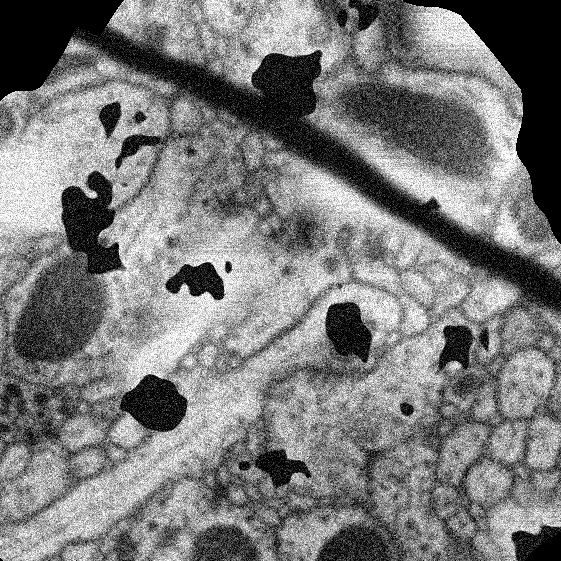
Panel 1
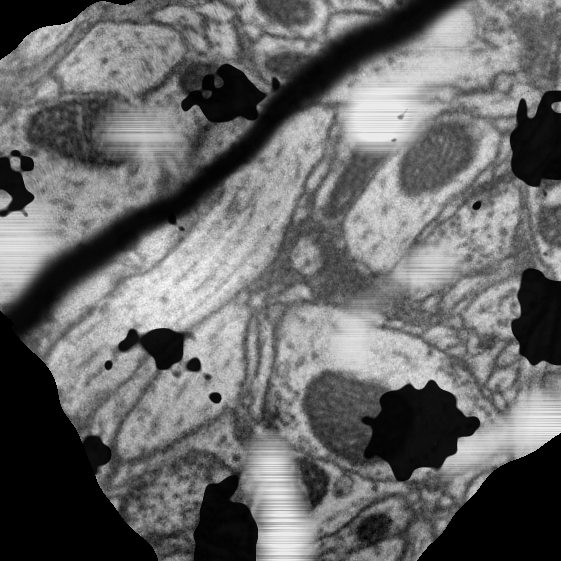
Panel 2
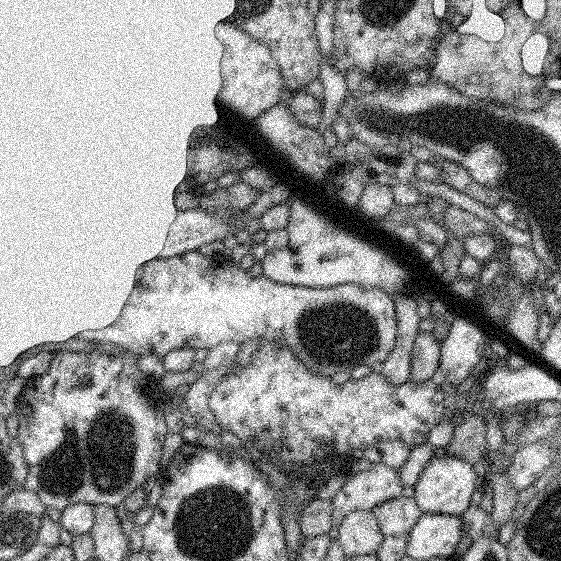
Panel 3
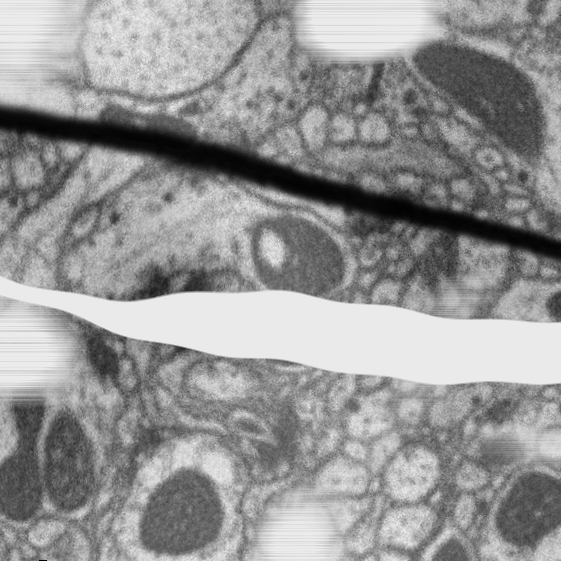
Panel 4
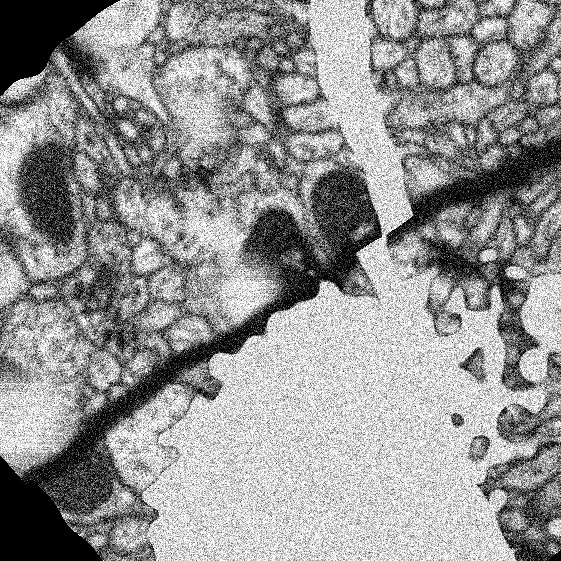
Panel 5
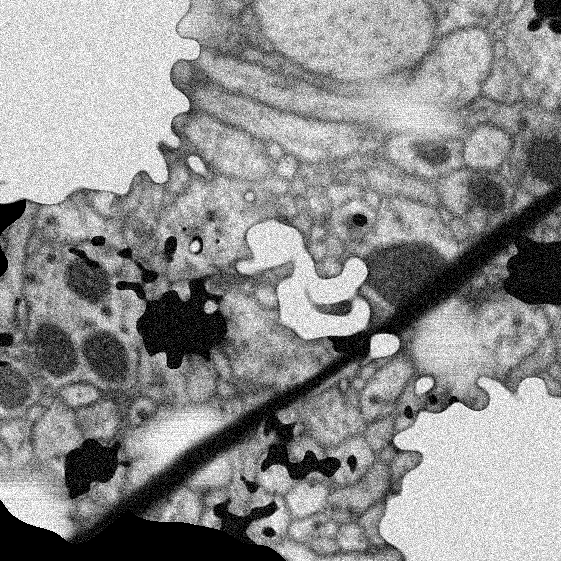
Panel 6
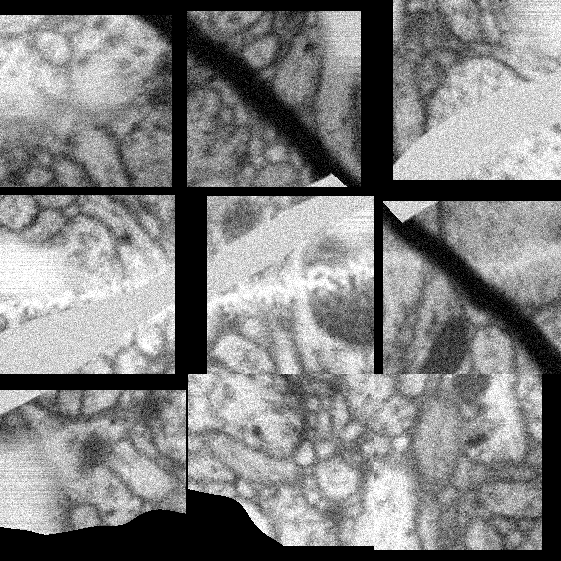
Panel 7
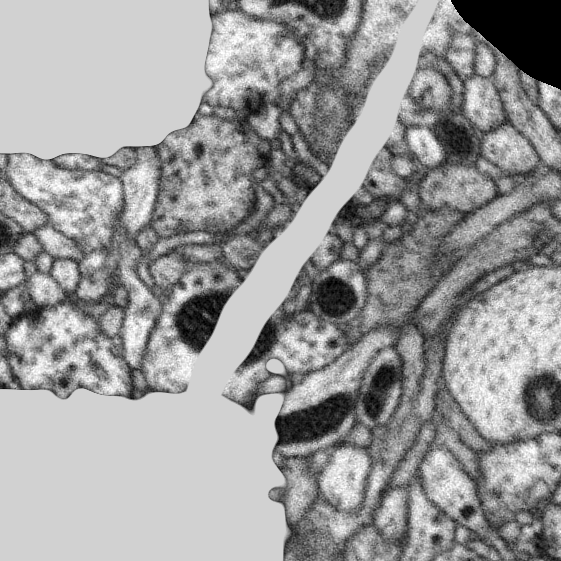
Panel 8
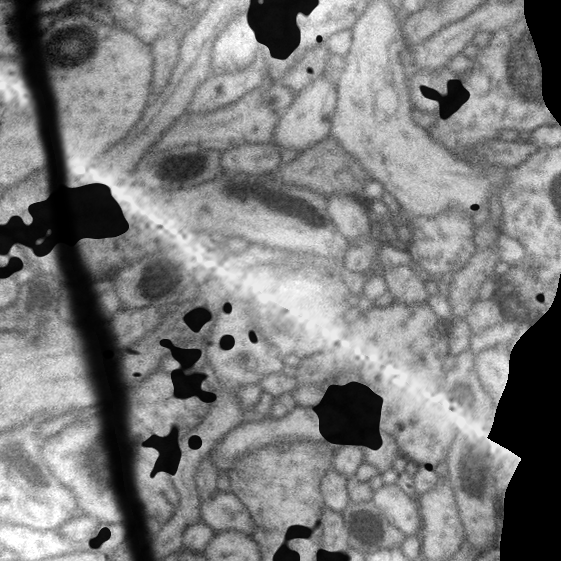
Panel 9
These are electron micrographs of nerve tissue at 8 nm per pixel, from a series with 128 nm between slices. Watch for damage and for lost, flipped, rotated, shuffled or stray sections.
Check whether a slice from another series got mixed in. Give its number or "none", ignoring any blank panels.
2

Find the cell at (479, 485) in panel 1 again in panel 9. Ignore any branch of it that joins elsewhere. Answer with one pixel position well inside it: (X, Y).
(235, 555)

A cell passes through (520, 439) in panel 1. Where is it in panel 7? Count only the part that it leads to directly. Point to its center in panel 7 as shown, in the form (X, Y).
(47, 222)

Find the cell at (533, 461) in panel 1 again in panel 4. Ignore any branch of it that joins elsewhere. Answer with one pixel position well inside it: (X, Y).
(410, 527)

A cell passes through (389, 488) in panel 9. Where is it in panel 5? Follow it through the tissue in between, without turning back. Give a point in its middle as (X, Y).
(393, 13)

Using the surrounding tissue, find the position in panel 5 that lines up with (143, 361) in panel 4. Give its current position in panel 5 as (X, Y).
(476, 240)

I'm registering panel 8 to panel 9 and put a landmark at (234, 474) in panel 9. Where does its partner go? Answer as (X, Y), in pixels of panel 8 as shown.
(118, 186)

